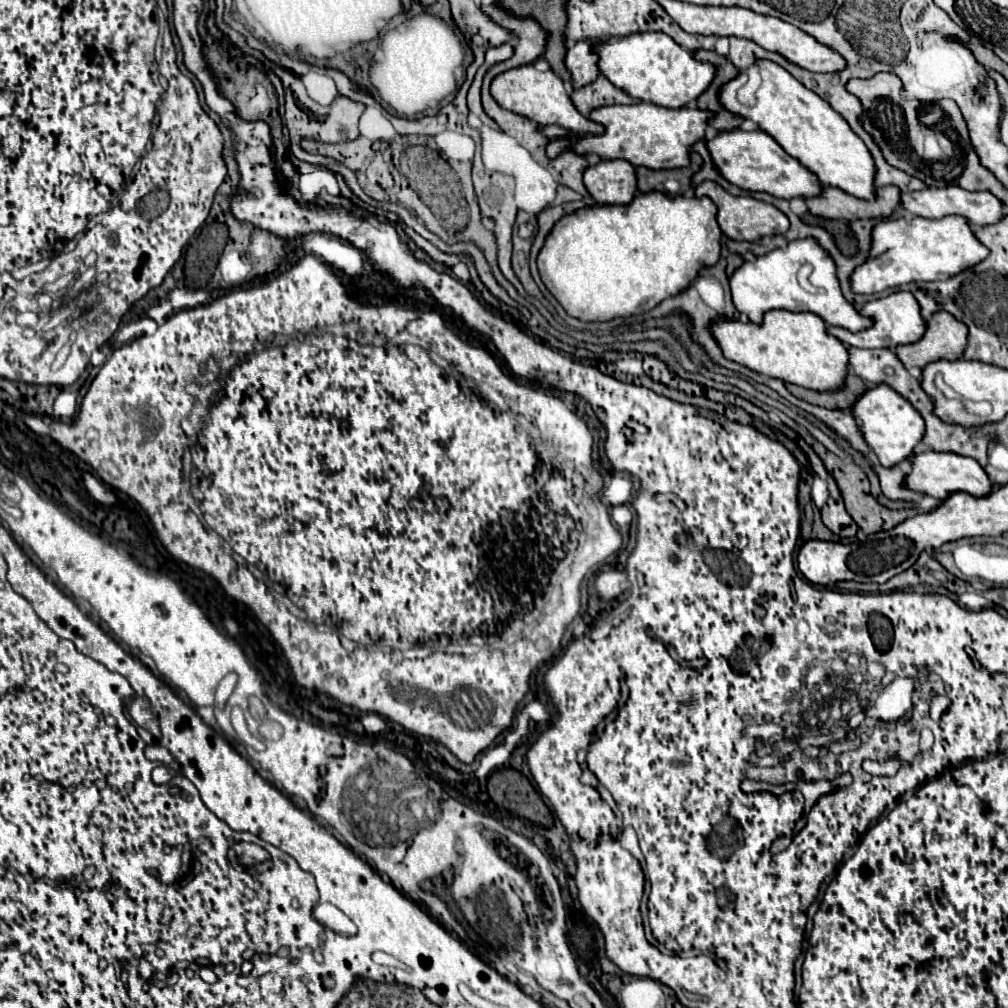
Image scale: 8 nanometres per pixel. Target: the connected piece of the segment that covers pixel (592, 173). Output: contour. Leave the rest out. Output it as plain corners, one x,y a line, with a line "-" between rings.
602,160
586,168
584,186
598,204
628,204
636,192
634,166
626,160

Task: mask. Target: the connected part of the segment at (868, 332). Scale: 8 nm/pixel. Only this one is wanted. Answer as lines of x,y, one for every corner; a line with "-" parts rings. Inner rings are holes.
894,292
890,296
870,300
866,306
860,310
862,316
872,320
872,326
860,332
848,332
842,328
828,326
828,334
836,336
840,342
856,348
896,348
900,344
912,344
922,338
924,334
924,318
920,316
920,306
916,298
910,292

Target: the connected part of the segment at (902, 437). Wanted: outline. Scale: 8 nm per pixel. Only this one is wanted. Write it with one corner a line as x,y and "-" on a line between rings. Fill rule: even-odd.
876,384
874,388
868,388
862,396
858,396
852,404
852,416
866,444
876,452
882,466
894,466
906,460
924,434
924,420
918,410
884,384

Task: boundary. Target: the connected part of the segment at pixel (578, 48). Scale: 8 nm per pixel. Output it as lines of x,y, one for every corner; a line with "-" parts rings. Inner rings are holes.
580,40
574,48
566,52
564,64
568,72
572,74
572,86
582,88
598,78
596,70
596,58
592,58
592,52
588,50
588,42

